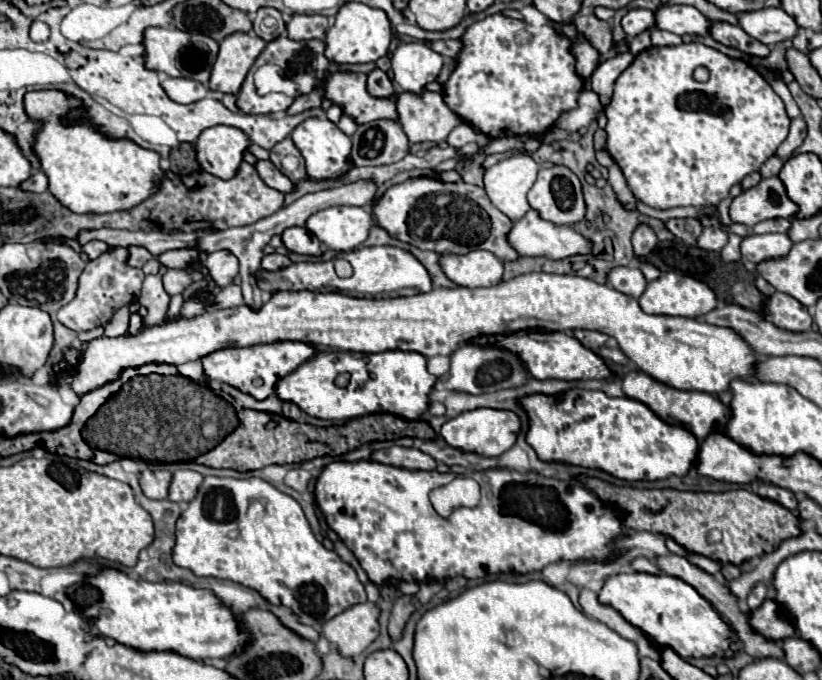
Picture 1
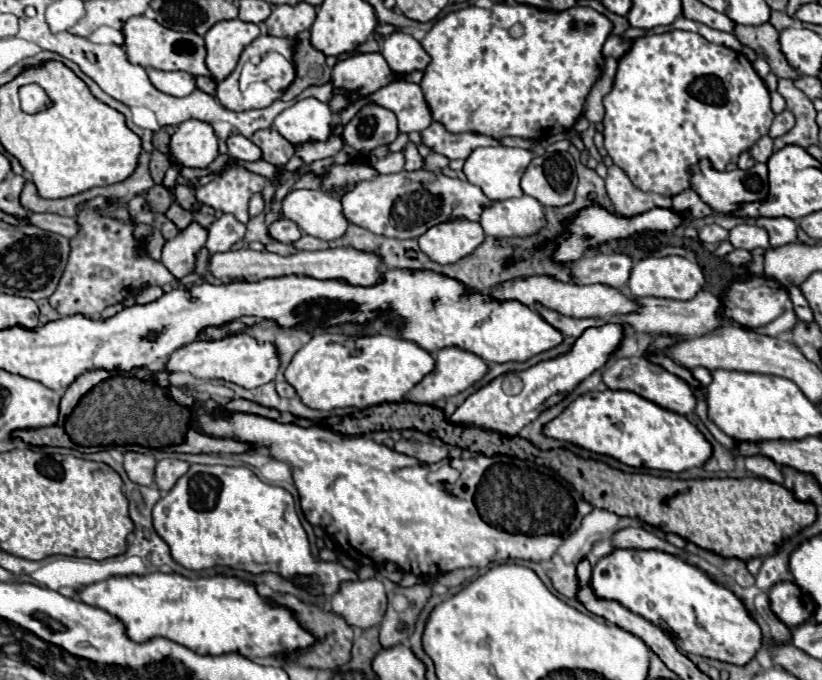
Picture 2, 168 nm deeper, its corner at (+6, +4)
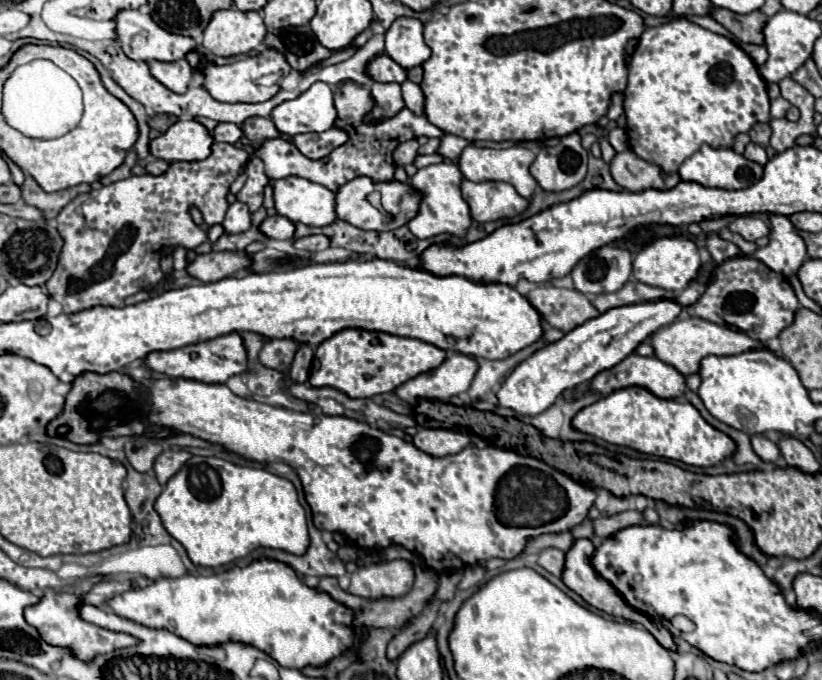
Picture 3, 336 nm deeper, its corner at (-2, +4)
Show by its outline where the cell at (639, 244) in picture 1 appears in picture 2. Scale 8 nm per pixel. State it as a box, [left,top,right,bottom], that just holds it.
[606,165,672,217]

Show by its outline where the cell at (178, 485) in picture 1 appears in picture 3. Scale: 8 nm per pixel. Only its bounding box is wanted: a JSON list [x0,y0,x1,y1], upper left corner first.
[154,451,190,485]

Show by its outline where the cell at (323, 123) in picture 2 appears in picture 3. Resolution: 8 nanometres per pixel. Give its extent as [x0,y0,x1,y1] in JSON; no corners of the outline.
[270,81,338,137]

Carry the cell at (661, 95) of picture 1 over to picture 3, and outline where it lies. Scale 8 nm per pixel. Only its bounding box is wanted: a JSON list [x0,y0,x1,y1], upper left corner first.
[624,19,770,173]

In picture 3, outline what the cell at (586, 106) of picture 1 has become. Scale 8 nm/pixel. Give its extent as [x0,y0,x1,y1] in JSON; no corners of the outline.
[608,93,622,121]

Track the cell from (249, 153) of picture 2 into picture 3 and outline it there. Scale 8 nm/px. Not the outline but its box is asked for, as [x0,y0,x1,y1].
[212,123,242,143]

